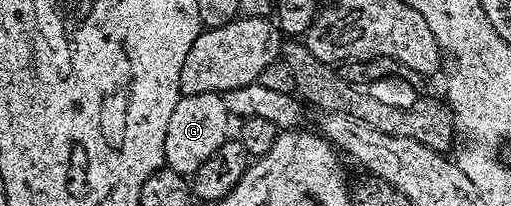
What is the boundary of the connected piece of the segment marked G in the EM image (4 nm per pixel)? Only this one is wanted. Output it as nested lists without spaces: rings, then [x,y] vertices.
[[[206,92],[179,96],[174,102],[165,134],[165,166],[182,176],[193,176],[196,169],[208,161],[208,158],[212,157],[220,145],[230,137],[230,123],[232,117],[223,103],[221,94]]]

